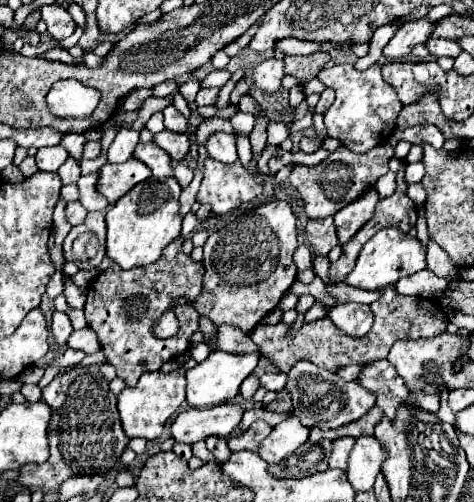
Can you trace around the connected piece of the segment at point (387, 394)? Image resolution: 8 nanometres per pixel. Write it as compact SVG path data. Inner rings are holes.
M383 359L383 361L373 361L373 365L367 365L359 379L357 379L365 389L375 393L377 397L377 407L383 409L387 419L393 419L397 409L405 405L415 405L421 411L427 413L437 413L439 411L439 395L427 395L427 393L413 393L407 389L405 381L397 375L395 367Z

